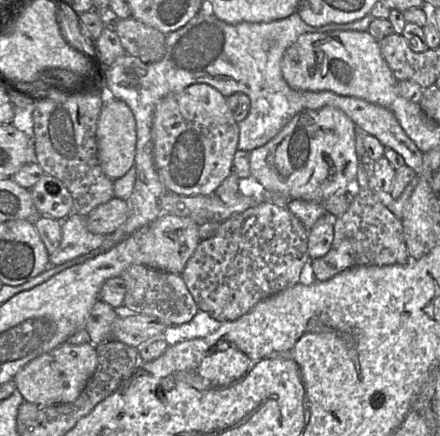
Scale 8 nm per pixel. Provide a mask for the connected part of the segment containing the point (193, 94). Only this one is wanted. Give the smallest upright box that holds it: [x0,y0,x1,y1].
[152,83,239,196]

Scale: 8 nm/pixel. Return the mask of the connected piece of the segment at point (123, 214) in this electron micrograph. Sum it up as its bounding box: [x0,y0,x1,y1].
[86,198,128,235]

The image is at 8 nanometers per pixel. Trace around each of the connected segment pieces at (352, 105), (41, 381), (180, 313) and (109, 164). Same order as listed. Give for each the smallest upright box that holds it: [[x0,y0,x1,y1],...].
[[298,91,423,174],[14,342,97,406],[120,264,199,326],[96,92,137,180]]

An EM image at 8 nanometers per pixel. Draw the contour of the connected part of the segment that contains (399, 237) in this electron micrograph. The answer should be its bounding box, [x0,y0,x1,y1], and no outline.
[312,190,409,281]

